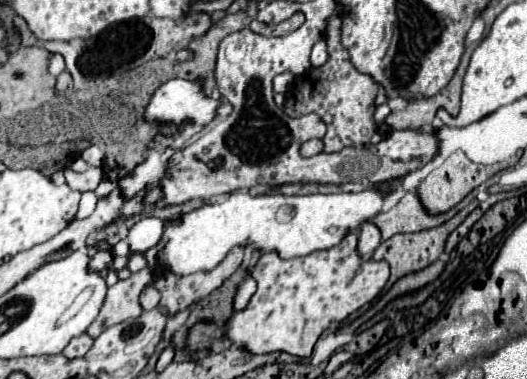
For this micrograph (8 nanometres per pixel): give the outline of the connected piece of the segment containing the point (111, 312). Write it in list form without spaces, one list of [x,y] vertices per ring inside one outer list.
[[[147,267],[139,273],[133,273],[129,279],[117,281],[113,287],[109,287],[101,313],[87,329],[87,334],[95,339],[98,337],[98,331],[117,325],[121,321],[139,317],[143,313],[139,305],[139,295],[147,285],[151,285],[151,281],[153,281],[153,271]]]

